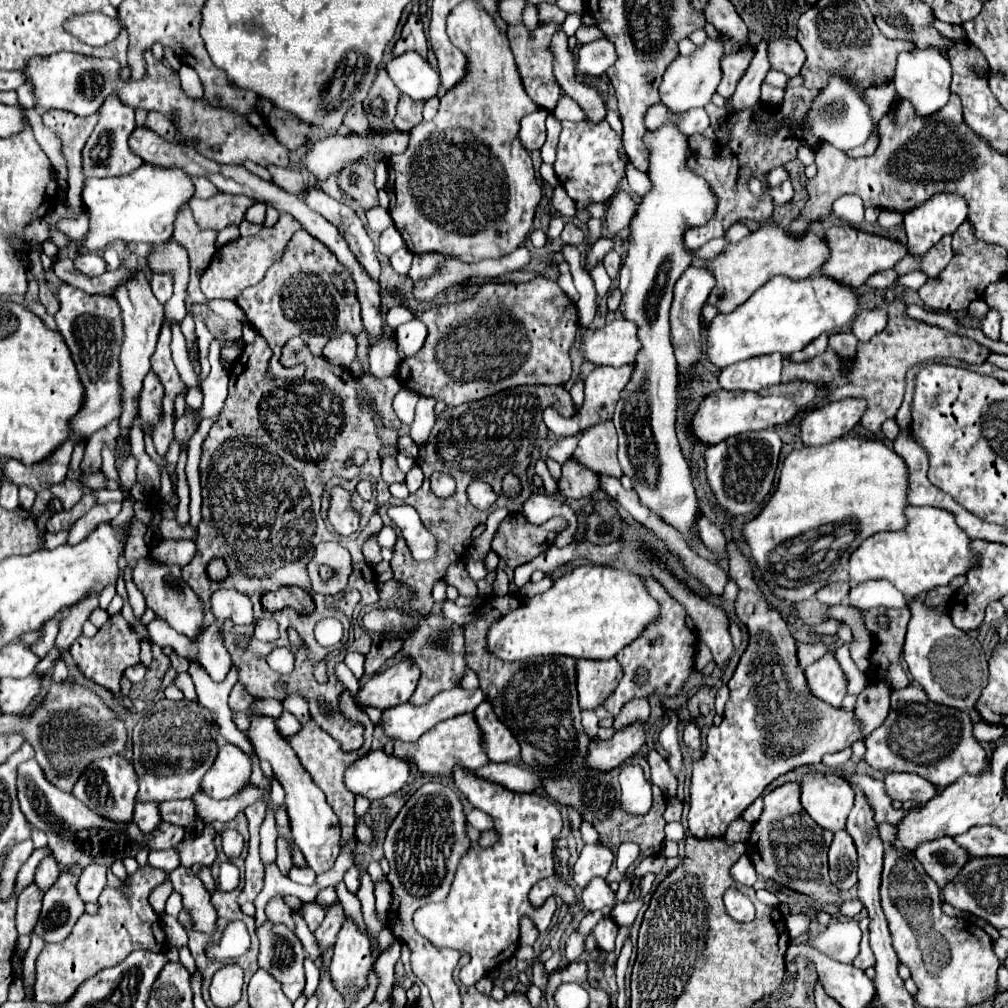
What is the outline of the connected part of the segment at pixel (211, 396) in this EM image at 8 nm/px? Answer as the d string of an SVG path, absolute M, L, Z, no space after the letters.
M215 339L209 348L209 362L211 370L209 376L203 380L203 394L205 394L205 400L203 400L202 408L199 412L195 412L195 415L199 416L200 421L217 415L223 408L223 402L227 398L227 372L223 370L223 366L219 364L219 357L221 348L224 344L231 344L231 342L240 342L241 339L234 341L225 341L223 339Z

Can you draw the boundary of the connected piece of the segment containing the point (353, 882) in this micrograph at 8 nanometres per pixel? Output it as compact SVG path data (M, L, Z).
M351 866L351 868L347 870L343 882L345 882L345 886L347 886L347 890L349 890L351 894L357 894L357 890L359 890L359 886L361 886L361 872L359 872L359 868Z

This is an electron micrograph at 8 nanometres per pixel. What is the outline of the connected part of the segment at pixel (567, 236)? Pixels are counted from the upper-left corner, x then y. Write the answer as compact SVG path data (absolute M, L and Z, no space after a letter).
M567 222L567 224L565 224L565 228L563 228L563 232L561 232L561 240L563 240L565 244L579 246L579 244L585 240L585 234L583 234L583 230L581 230L581 228L577 228L575 224Z

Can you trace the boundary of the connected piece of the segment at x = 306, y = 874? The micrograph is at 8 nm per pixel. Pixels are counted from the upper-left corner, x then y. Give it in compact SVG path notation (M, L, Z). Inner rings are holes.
M291 868L289 878L297 884L307 884L307 886L315 884L315 872L311 872L311 868Z

